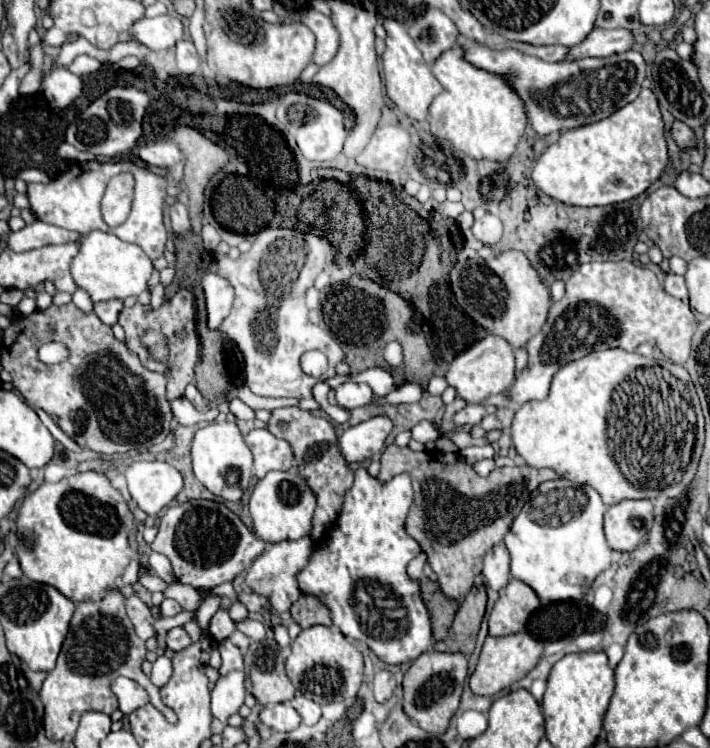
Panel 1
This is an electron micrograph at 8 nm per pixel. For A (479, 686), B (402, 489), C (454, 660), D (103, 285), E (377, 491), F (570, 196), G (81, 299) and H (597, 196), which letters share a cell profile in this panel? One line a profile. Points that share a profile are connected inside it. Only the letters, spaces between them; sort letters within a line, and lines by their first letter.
A
B E
C
D
F H
G

